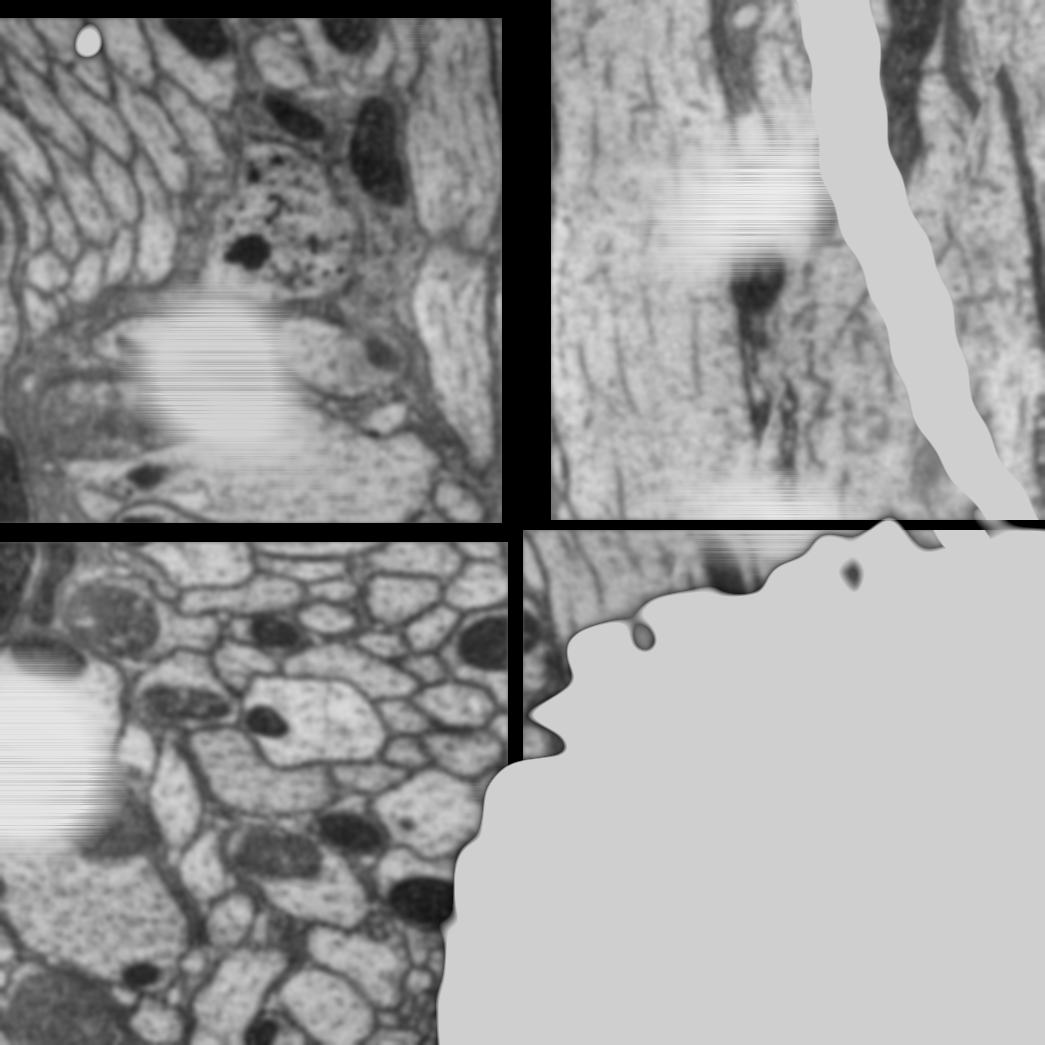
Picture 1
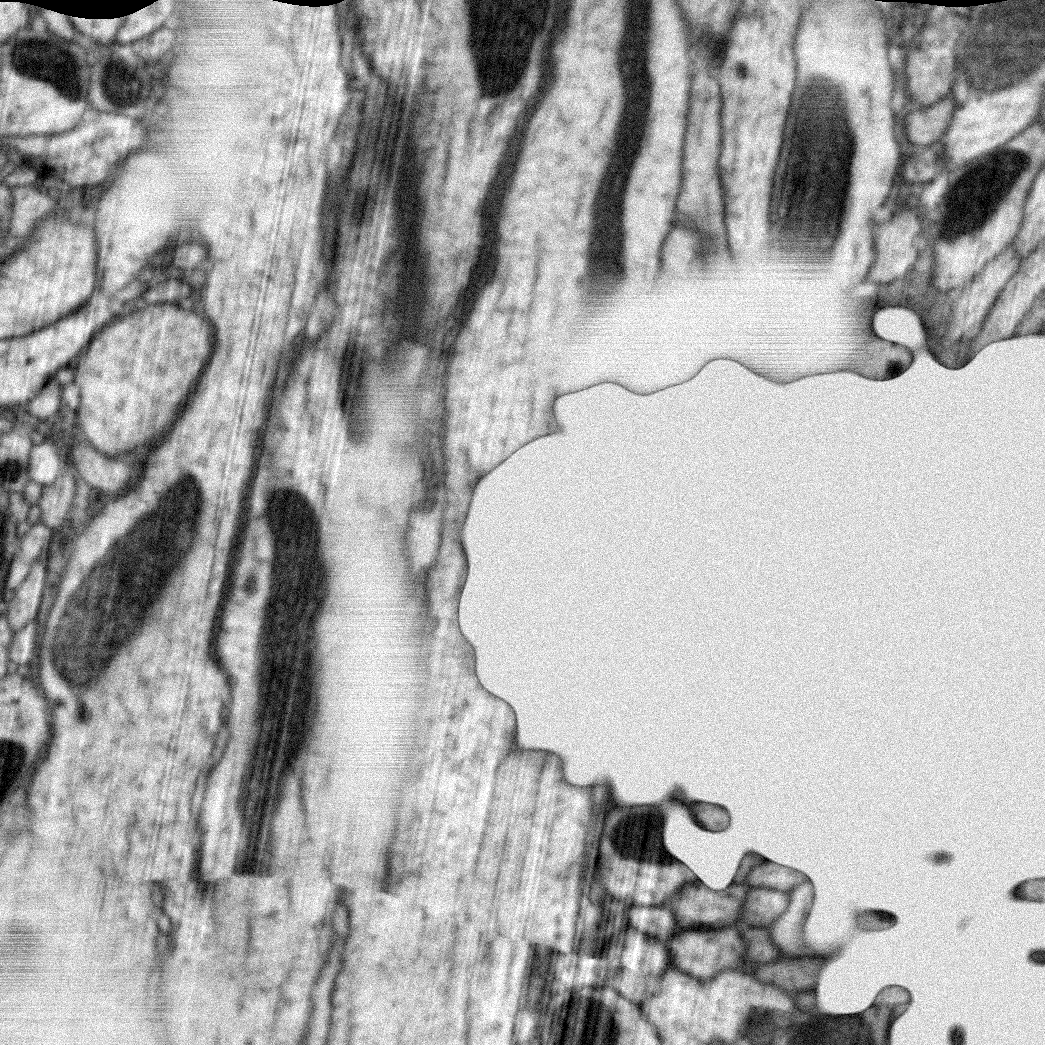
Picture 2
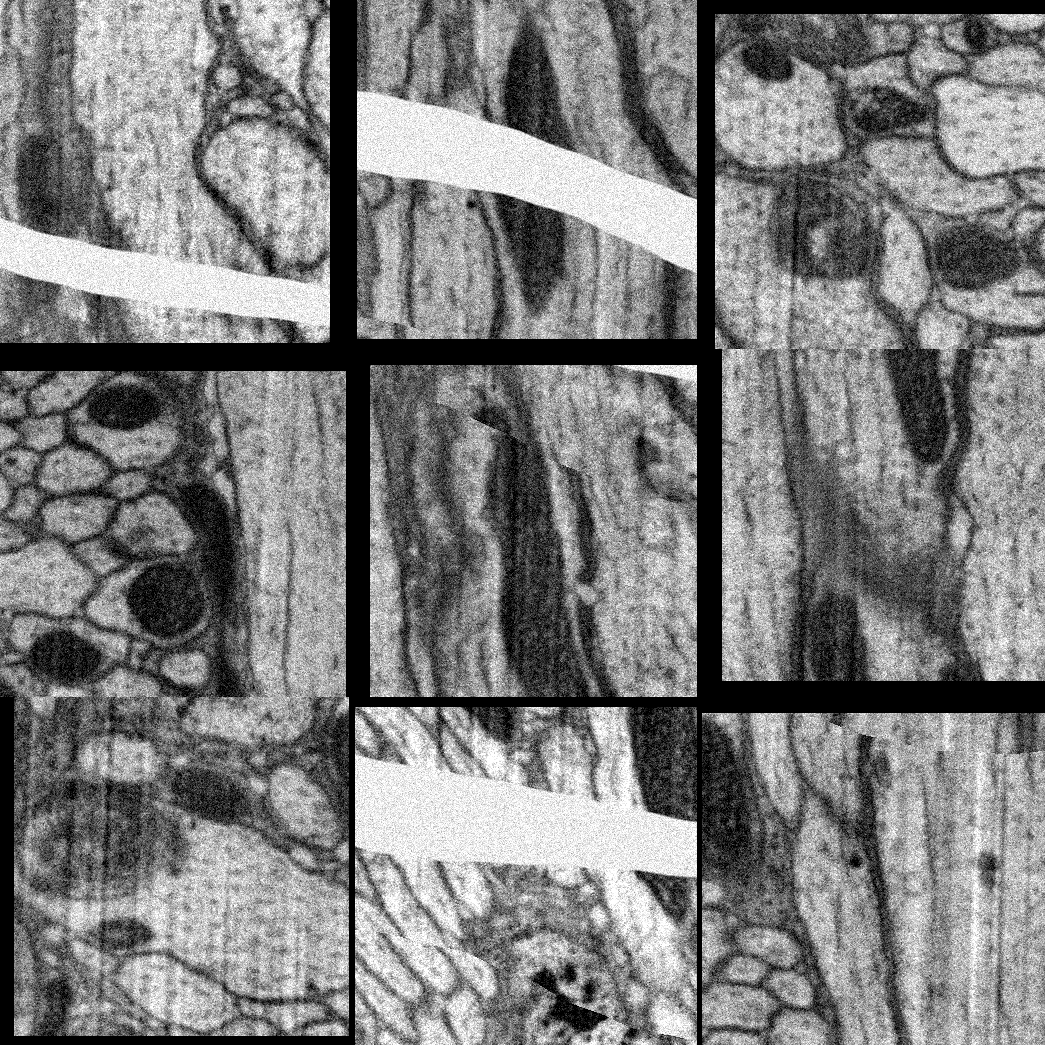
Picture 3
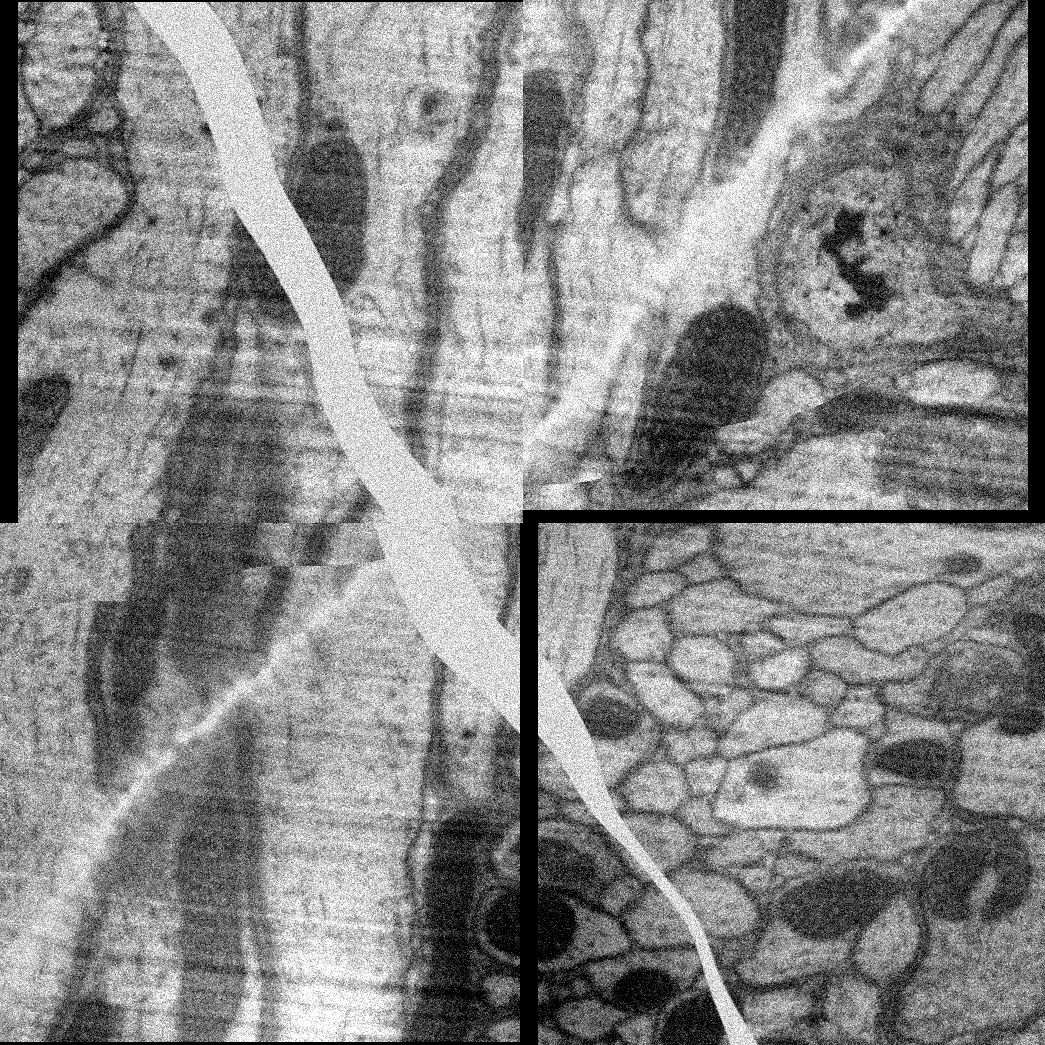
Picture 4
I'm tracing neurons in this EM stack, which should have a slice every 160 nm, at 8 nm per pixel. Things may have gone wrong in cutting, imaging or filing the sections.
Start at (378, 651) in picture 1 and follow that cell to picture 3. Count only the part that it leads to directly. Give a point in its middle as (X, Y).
(3, 405)

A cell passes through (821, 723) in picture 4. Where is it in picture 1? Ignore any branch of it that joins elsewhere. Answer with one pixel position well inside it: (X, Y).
(378, 679)

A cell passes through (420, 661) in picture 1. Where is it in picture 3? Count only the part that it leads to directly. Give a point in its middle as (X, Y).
(40, 434)

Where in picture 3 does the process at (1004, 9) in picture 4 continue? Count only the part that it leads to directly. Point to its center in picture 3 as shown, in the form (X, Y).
(463, 877)

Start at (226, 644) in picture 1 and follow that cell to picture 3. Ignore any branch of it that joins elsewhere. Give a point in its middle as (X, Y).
(927, 58)

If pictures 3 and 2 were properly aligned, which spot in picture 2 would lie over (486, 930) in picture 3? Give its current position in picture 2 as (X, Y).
(979, 316)

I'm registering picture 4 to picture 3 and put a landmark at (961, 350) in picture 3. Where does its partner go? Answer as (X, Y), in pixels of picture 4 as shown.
(77, 694)

